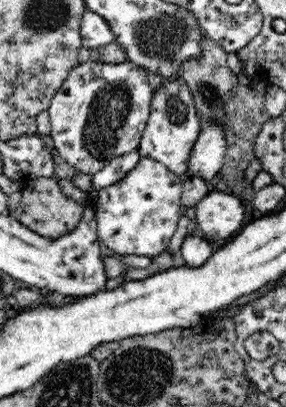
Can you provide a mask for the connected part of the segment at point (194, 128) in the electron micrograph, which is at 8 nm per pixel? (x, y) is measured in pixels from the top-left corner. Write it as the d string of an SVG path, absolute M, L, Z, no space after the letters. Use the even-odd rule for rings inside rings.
M178 79L154 90L148 117L137 148L140 156L153 158L181 179L188 179L190 153L201 133L203 124L187 84Z

